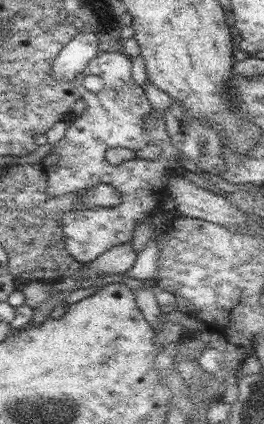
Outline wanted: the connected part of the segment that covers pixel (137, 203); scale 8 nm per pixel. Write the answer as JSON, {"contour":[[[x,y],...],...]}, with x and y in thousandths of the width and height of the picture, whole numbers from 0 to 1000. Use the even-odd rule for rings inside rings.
{"contour":[[[466,120],[375,123],[314,172],[273,189],[280,208],[322,236],[326,255],[303,271],[261,281],[265,297],[250,304],[246,321],[155,380],[178,408],[174,460],[186,467],[383,432],[432,439],[455,455],[462,469],[443,486],[269,495],[269,502],[223,514],[246,585],[284,613],[311,620],[345,618],[398,592],[417,594],[428,583],[496,568],[527,521],[610,505],[598,481],[617,481],[621,467],[640,462],[621,429],[648,408],[686,396],[670,373],[701,373],[648,333],[621,269],[587,264],[545,208],[530,208],[504,186],[500,142]],[[337,177],[367,177],[390,189],[390,208],[375,217],[345,217],[314,200],[322,179]],[[557,271],[595,285],[587,302],[549,302],[542,295],[542,281]],[[572,340],[602,351],[591,377],[511,370],[451,389],[420,389],[398,375],[398,361],[413,351],[466,347],[515,358]]]}

